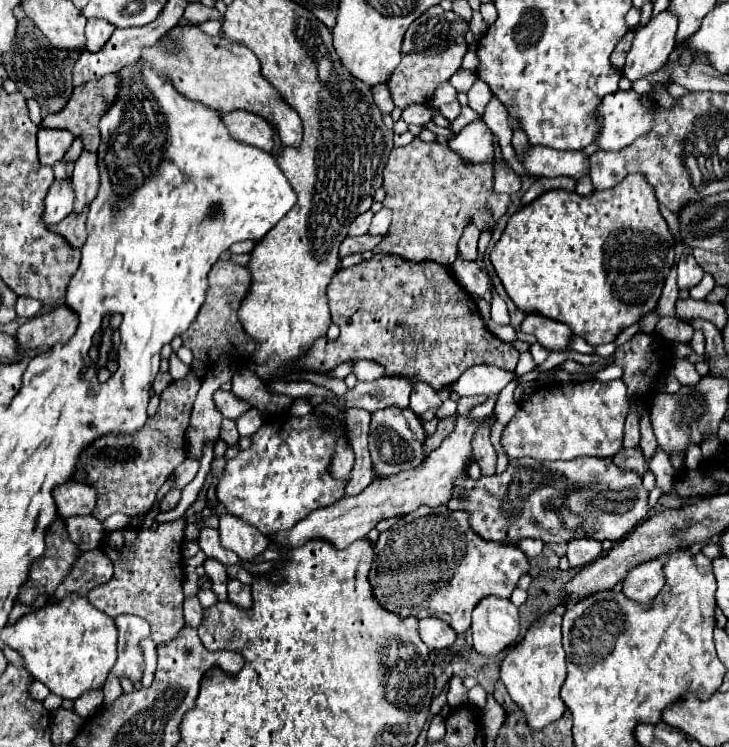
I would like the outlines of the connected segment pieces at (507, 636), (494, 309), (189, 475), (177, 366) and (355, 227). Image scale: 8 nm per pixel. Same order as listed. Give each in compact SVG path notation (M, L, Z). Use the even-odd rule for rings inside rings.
M485 597L473 609L473 649L481 655L497 655L519 635L519 613L509 599Z
M493 295L493 299L491 299L491 317L497 325L509 325L507 305L503 303L503 299L499 295Z
M187 457L185 463L181 463L177 469L175 469L175 477L177 477L177 489L183 489L187 483L193 481L193 477L197 475L199 471L199 459L193 459L193 457Z
M175 353L171 355L171 359L169 359L169 375L173 377L173 379L181 379L185 373L189 373L189 365L185 365Z
M365 211L361 213L349 227L349 235L363 235L369 231L369 225L371 225L371 217L373 217L373 211Z

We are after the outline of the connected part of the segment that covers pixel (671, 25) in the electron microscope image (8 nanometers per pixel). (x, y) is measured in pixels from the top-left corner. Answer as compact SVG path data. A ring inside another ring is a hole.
M669 9L661 11L645 27L637 29L623 67L623 77L637 81L657 71L657 67L661 67L661 63L665 63L675 49L675 31L677 19Z

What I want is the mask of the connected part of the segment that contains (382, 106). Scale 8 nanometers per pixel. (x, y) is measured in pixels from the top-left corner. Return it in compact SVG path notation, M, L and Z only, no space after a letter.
M380 83L372 88L375 104L382 114L391 114L395 105L389 92L387 83Z

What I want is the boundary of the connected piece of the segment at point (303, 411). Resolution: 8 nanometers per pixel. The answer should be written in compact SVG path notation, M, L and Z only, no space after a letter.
M296 399L292 406L290 409L290 417L303 417L312 410L312 406L307 399Z

